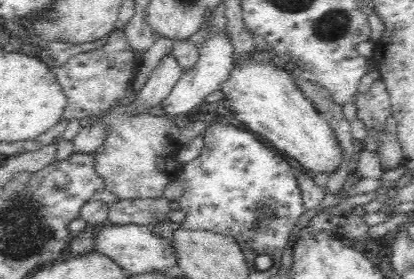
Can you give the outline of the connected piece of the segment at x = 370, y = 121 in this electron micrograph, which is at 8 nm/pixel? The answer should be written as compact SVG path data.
M382 79L375 80L367 93L355 95L353 103L357 107L357 118L363 121L365 128L380 130L379 138L383 135L383 126L392 112L391 96Z

